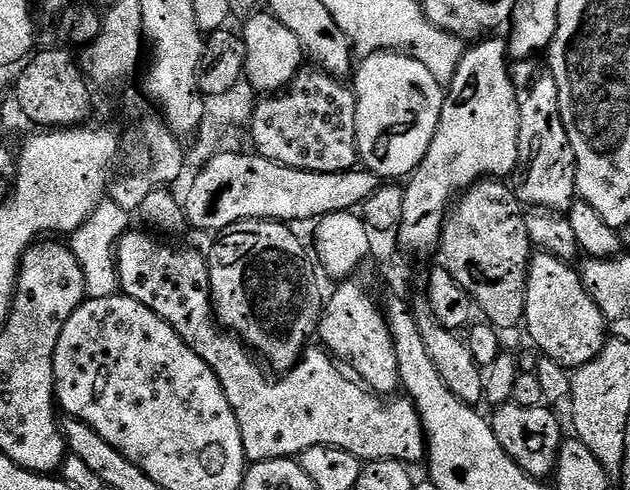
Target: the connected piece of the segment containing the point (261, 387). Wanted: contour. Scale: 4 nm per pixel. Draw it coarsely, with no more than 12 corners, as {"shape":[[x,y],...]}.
{"shape":[[128,230],[122,295],[217,374],[248,461],[415,466],[412,400],[322,346],[272,378],[211,309],[208,257]]}

